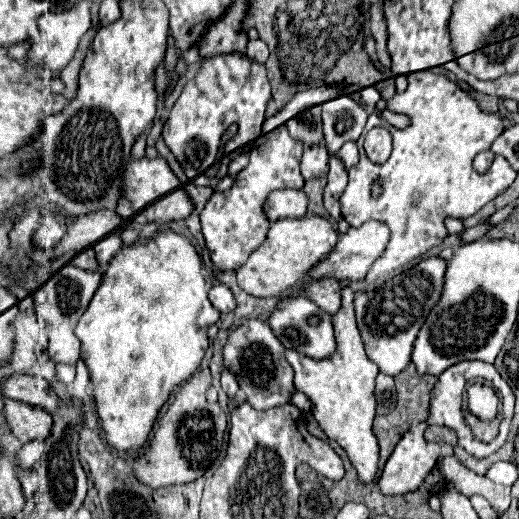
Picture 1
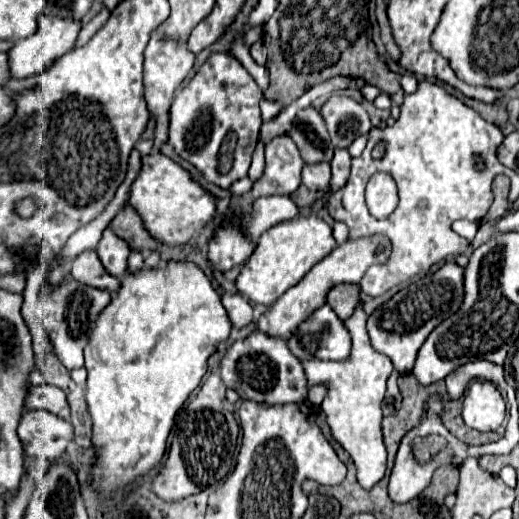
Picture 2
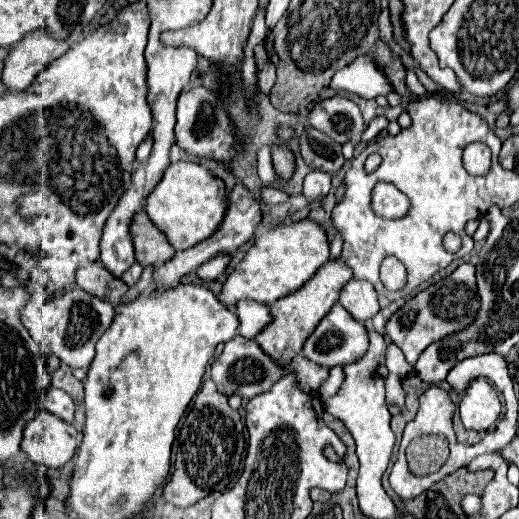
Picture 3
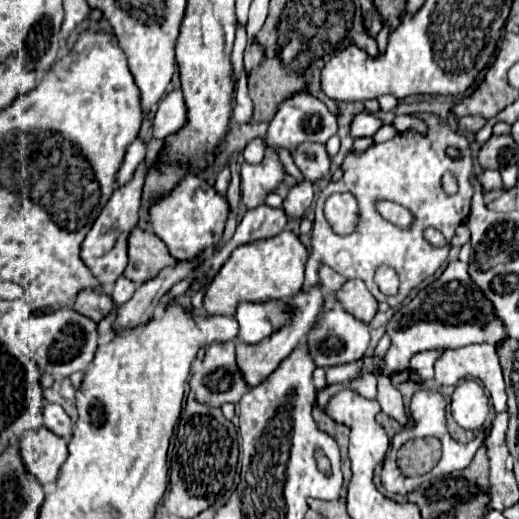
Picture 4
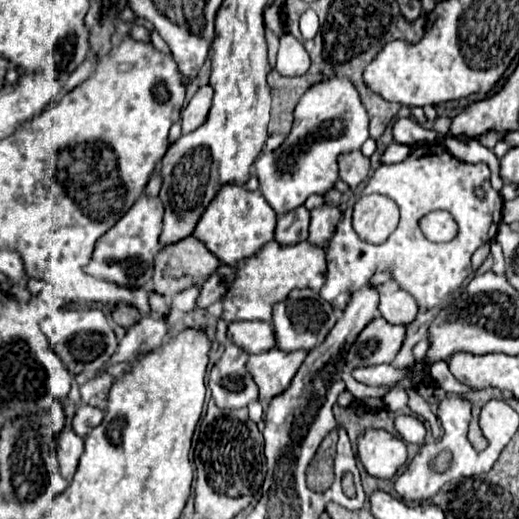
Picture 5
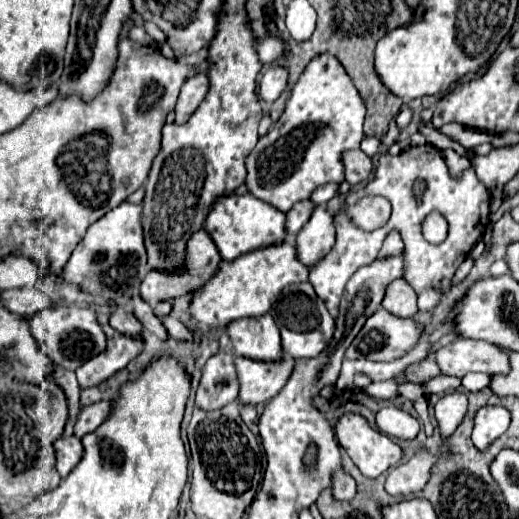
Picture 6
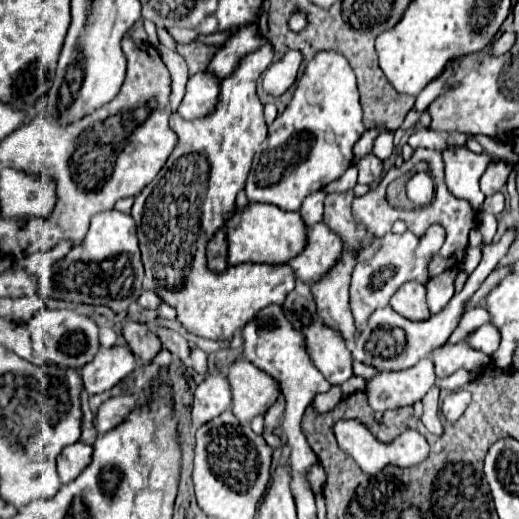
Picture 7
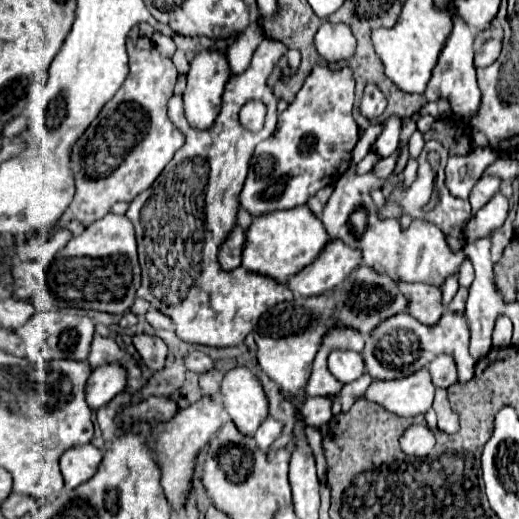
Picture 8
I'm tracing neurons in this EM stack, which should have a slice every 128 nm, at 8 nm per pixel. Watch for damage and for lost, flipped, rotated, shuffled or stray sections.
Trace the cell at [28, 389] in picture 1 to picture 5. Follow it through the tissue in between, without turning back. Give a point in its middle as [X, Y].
[86, 418]

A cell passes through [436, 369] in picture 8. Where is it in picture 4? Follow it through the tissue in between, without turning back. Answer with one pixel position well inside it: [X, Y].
[481, 363]

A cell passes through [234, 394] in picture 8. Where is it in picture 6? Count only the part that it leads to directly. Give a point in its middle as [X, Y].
[260, 382]

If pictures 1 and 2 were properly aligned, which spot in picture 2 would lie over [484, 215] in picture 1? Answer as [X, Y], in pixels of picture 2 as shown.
[489, 224]

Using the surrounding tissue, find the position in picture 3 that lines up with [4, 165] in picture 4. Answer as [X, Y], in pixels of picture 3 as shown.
[23, 153]

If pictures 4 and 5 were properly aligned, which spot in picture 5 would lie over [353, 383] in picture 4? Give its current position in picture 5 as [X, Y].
[374, 387]

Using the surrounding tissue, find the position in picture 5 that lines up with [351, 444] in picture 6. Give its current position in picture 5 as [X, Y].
[360, 449]

